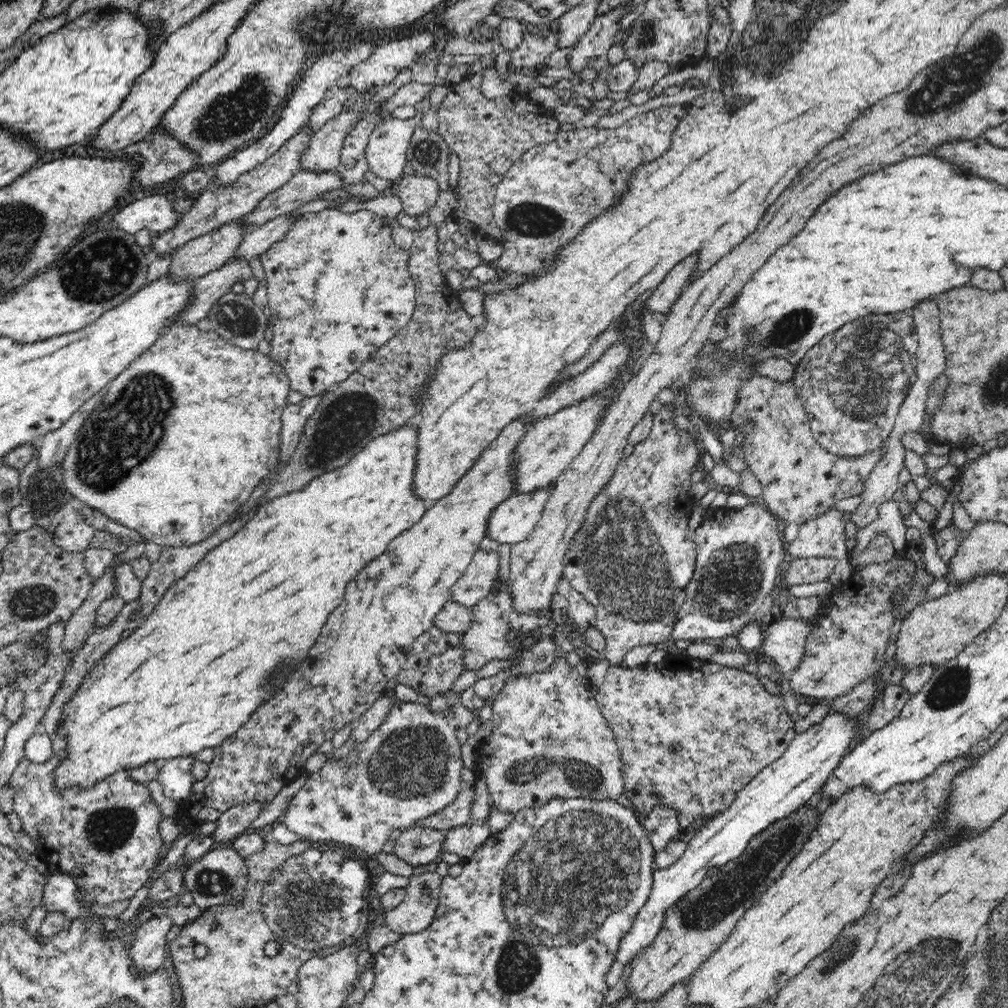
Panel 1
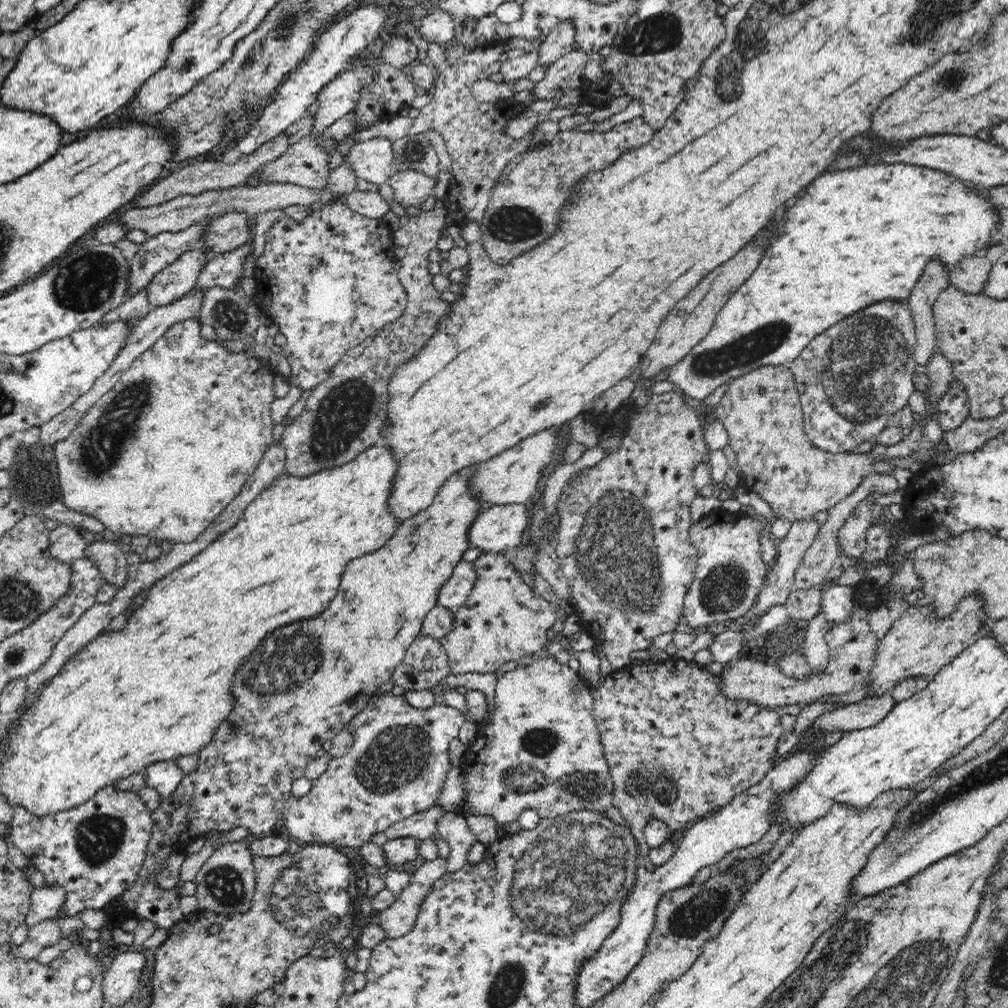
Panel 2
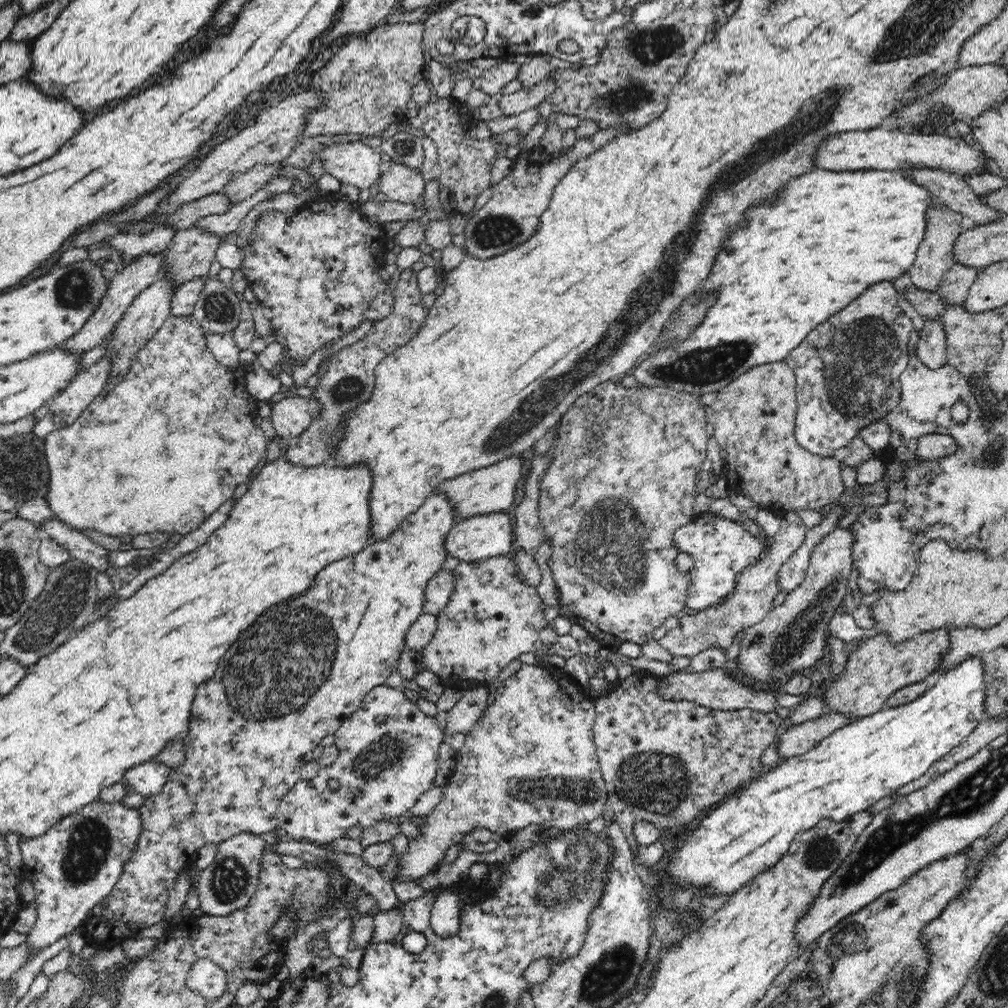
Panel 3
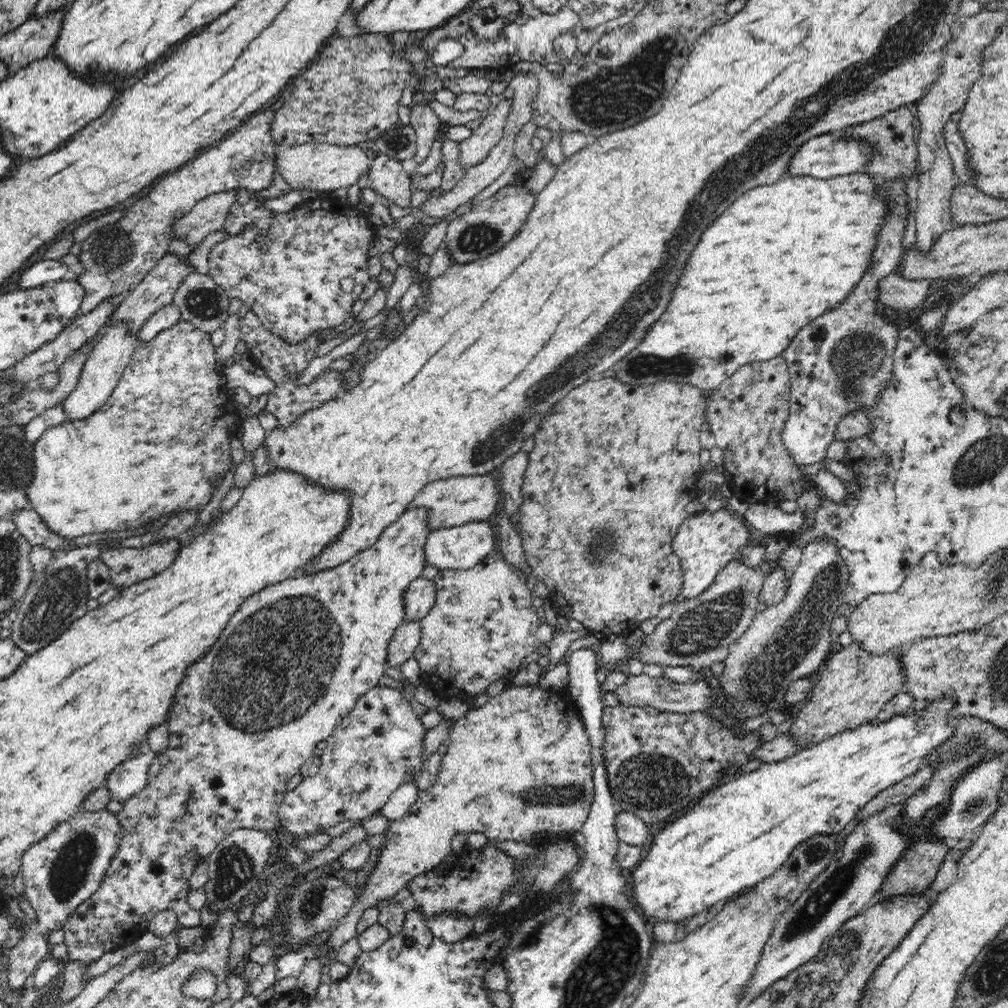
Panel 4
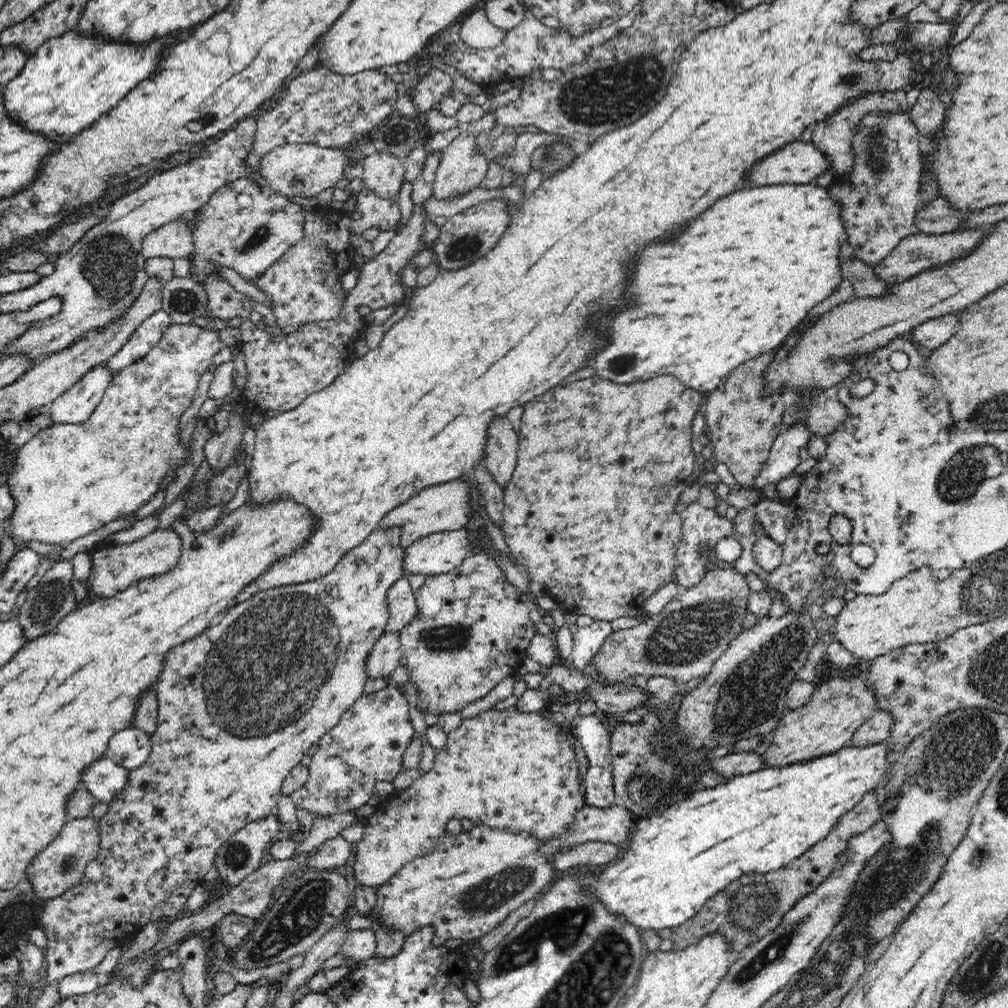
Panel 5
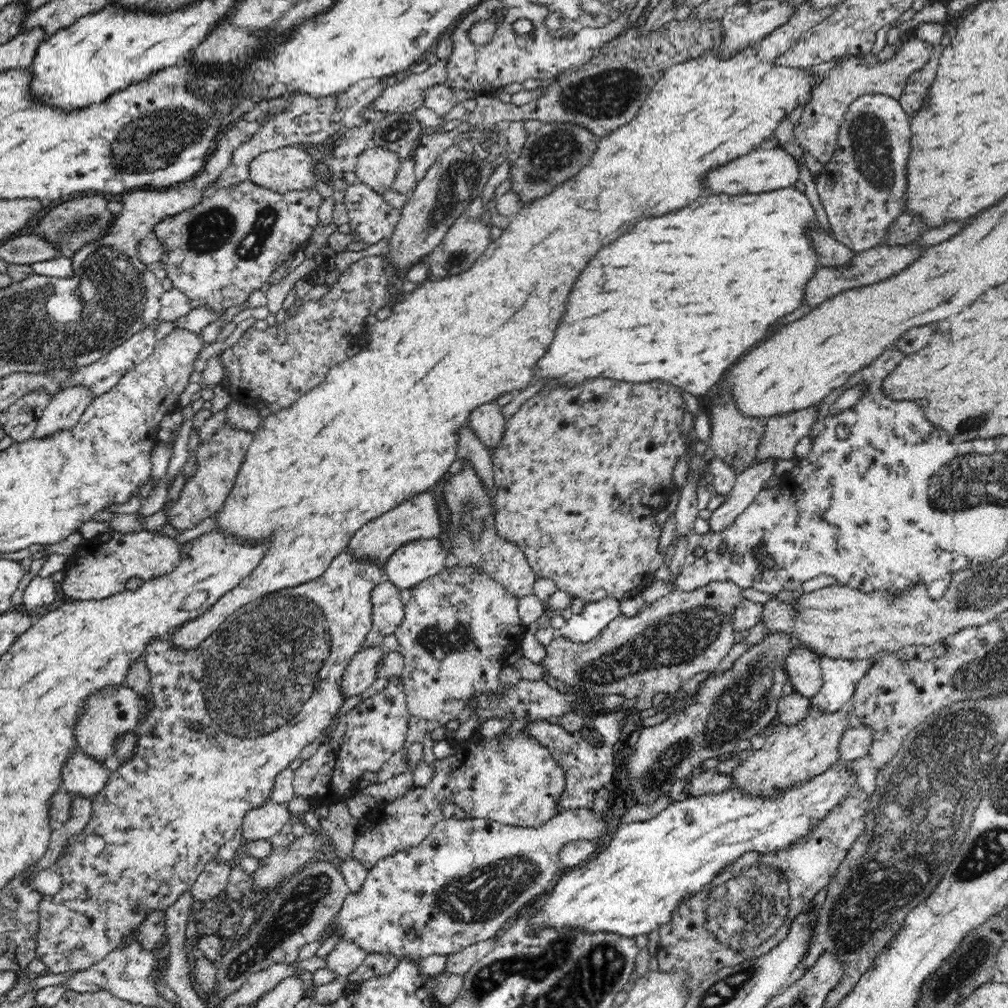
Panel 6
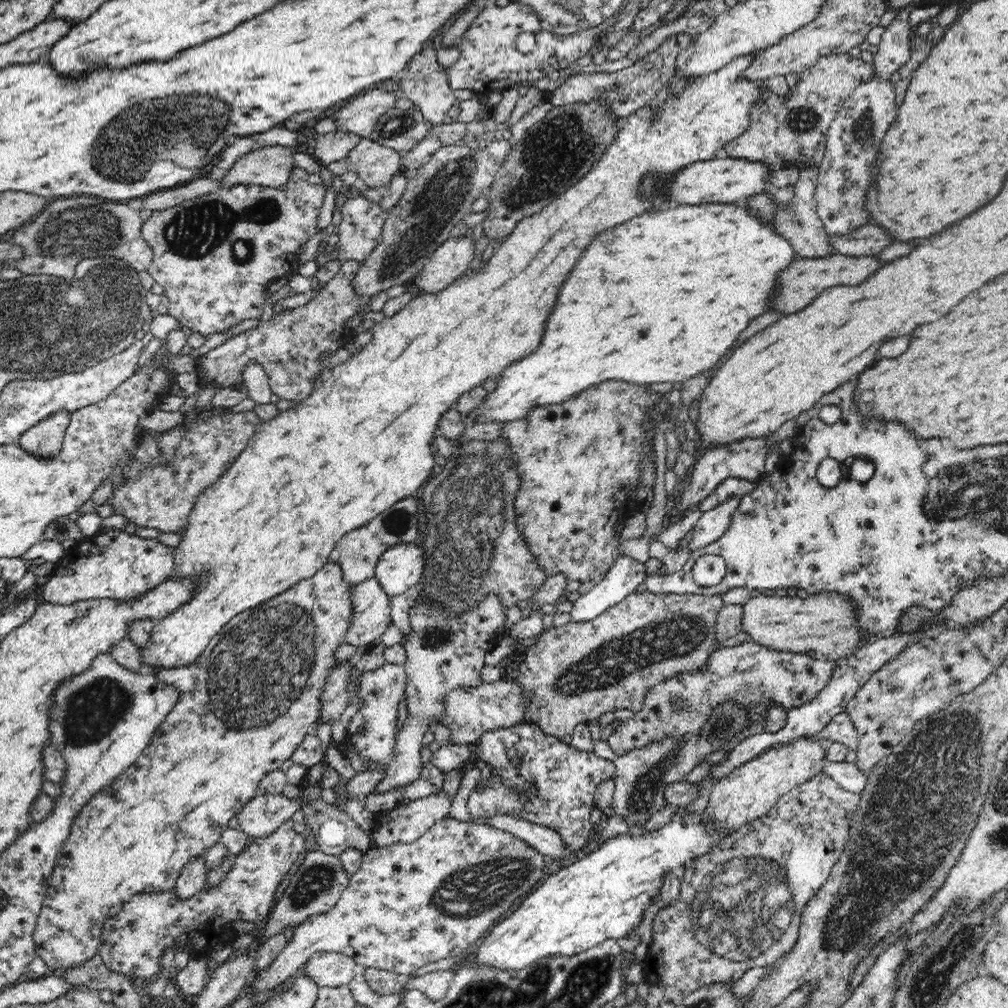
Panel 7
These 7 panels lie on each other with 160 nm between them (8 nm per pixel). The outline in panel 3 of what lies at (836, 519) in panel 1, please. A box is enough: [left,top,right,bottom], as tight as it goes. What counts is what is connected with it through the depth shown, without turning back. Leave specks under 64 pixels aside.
[659,511,809,657]

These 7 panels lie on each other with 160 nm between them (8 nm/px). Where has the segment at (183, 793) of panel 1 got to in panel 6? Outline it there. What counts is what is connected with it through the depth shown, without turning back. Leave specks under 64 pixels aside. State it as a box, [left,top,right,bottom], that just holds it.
[61,752,109,798]

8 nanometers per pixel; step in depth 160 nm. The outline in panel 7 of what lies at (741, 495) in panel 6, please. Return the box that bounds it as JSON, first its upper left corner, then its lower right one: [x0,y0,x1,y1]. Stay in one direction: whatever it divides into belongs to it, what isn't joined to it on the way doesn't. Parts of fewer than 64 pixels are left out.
[690,494,742,550]

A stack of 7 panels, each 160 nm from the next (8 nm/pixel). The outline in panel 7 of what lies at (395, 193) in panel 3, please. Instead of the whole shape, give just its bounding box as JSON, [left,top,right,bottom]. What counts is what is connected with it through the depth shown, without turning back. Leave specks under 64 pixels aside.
[349,137,403,189]

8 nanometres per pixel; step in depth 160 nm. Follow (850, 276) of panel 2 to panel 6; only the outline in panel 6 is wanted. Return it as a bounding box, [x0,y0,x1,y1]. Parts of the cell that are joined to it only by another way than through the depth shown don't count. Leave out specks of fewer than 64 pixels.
[536,187,822,395]

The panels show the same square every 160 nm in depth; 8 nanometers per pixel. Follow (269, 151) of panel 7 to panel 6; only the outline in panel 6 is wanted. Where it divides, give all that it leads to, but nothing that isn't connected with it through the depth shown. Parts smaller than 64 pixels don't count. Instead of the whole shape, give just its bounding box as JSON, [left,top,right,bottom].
[250,147,320,193]

